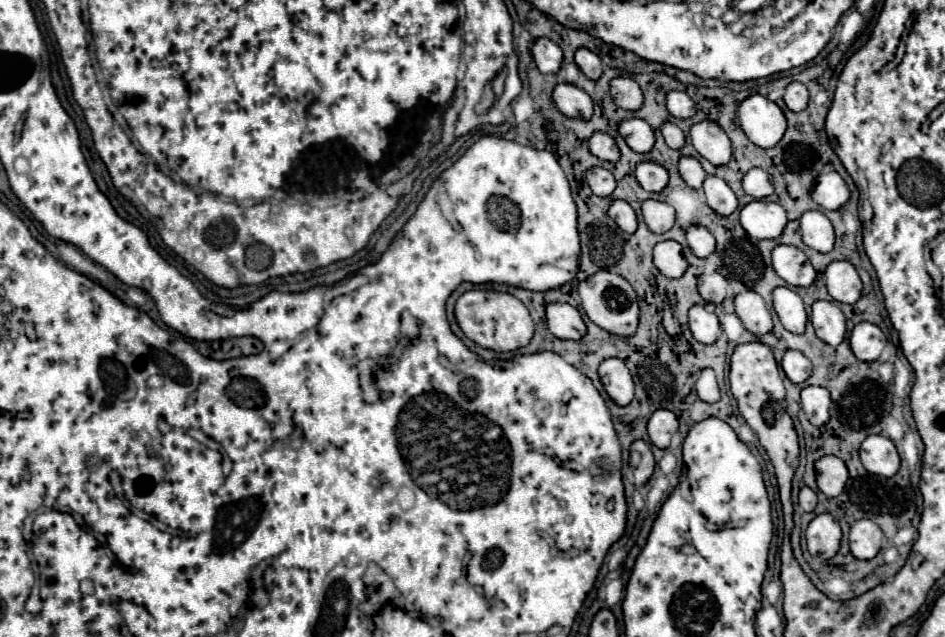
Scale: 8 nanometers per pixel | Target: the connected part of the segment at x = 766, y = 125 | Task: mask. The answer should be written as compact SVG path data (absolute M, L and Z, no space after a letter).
M763 95L747 97L737 109L737 119L749 141L763 149L775 147L787 129L781 107Z

